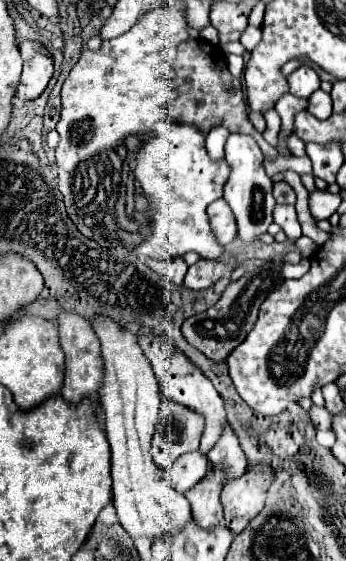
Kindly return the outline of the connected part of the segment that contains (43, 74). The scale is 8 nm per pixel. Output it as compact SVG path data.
M21 42L19 52L23 58L23 74L17 86L17 96L33 100L47 88L53 76L53 58L41 42Z

